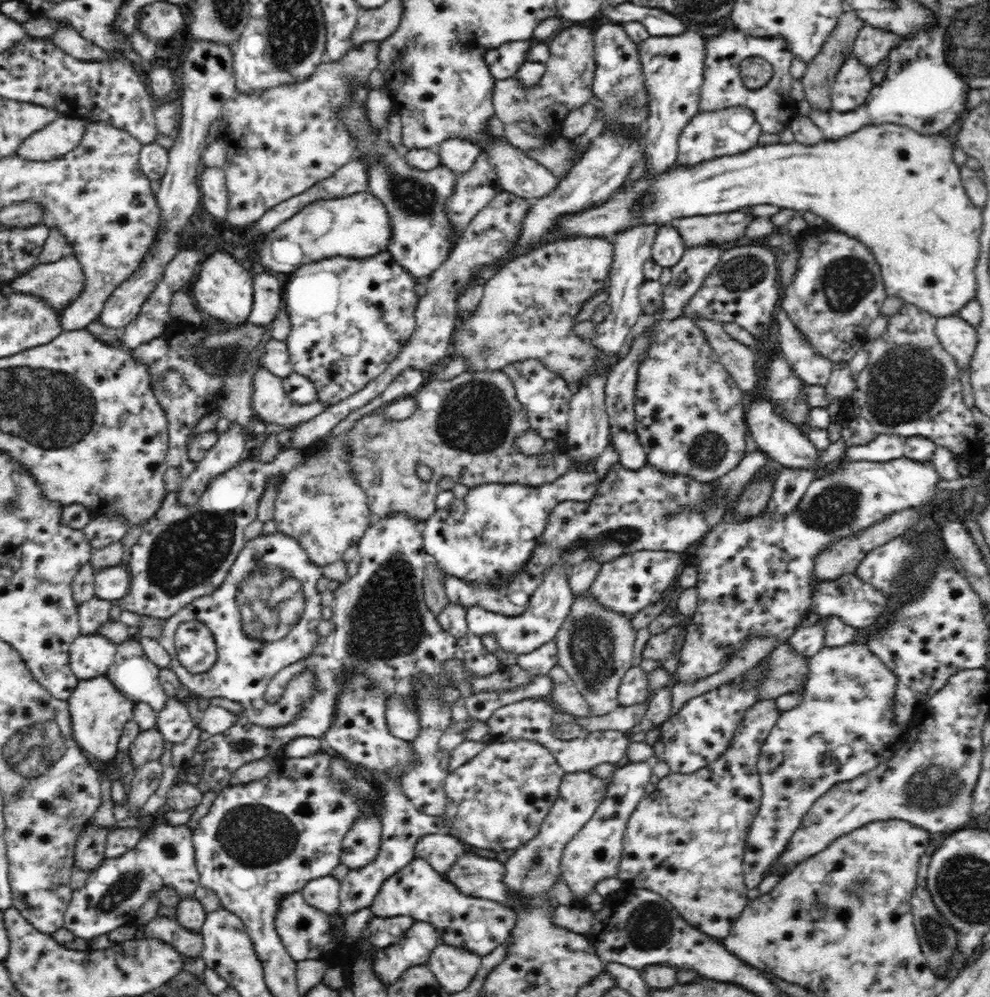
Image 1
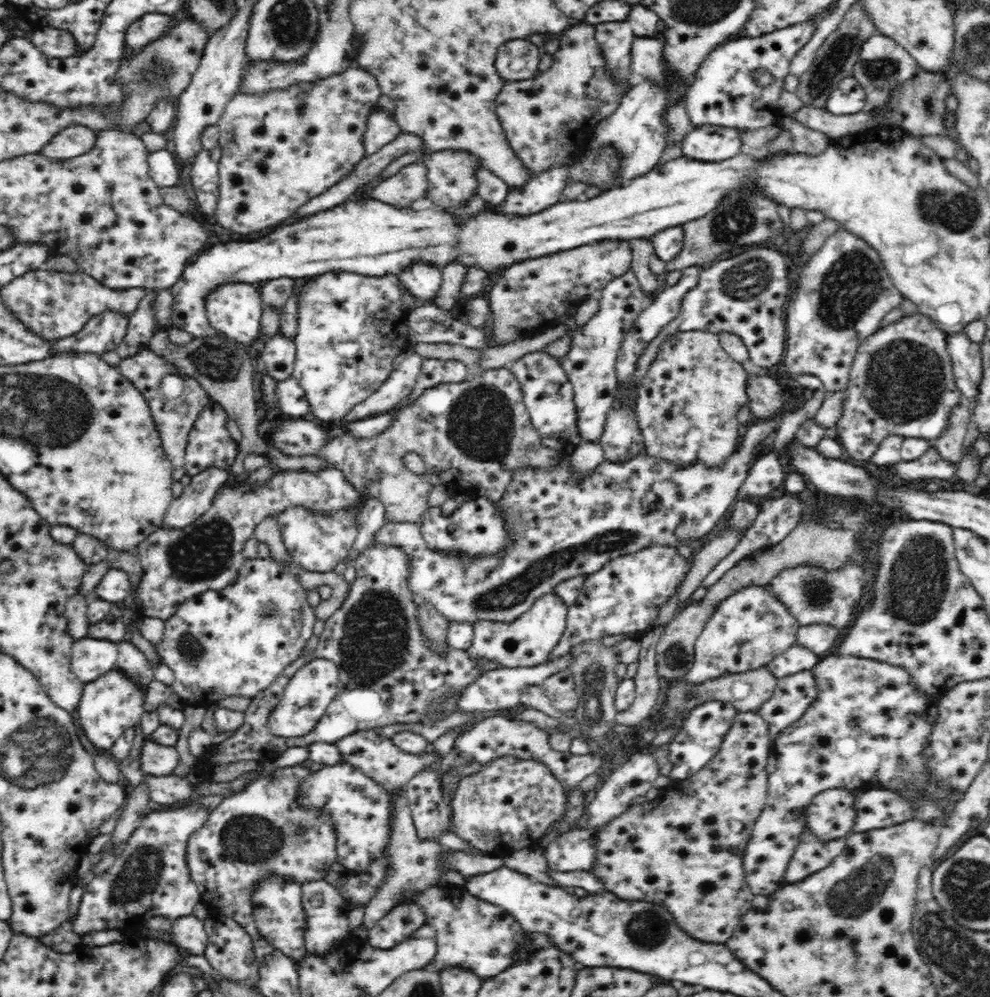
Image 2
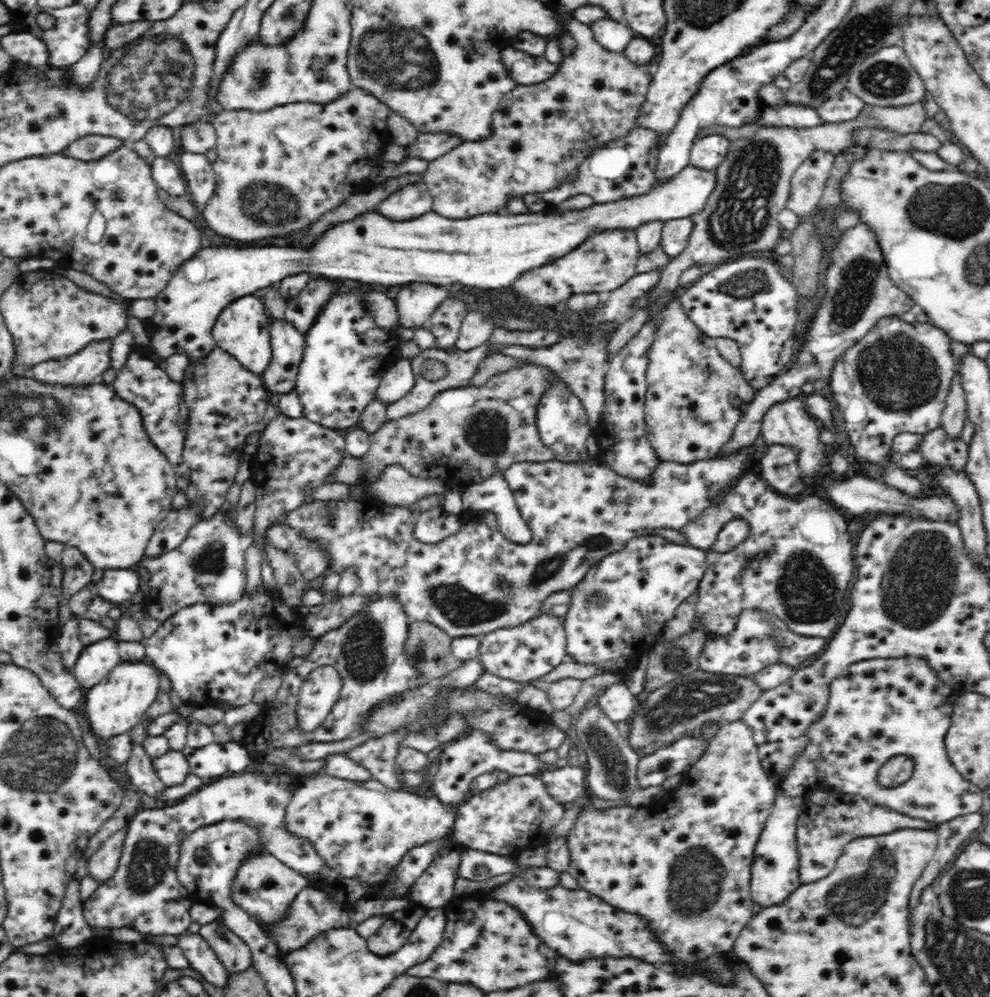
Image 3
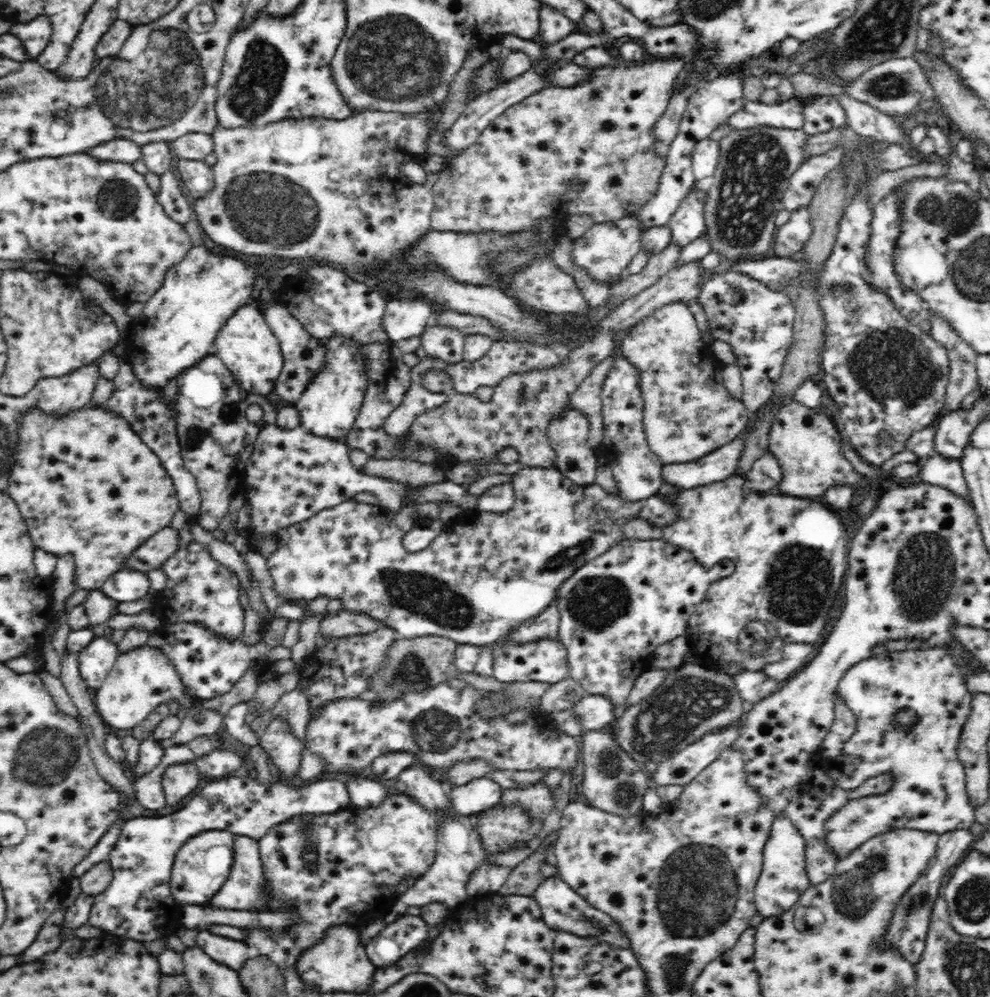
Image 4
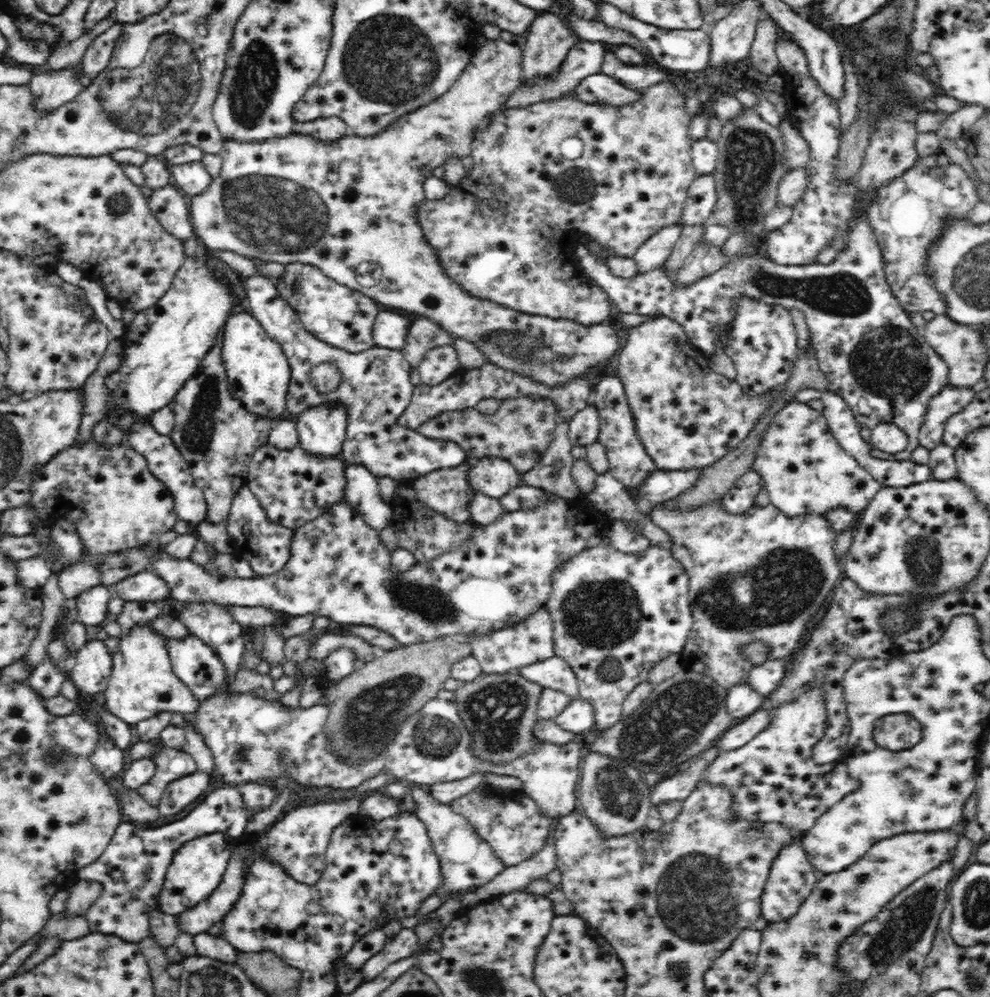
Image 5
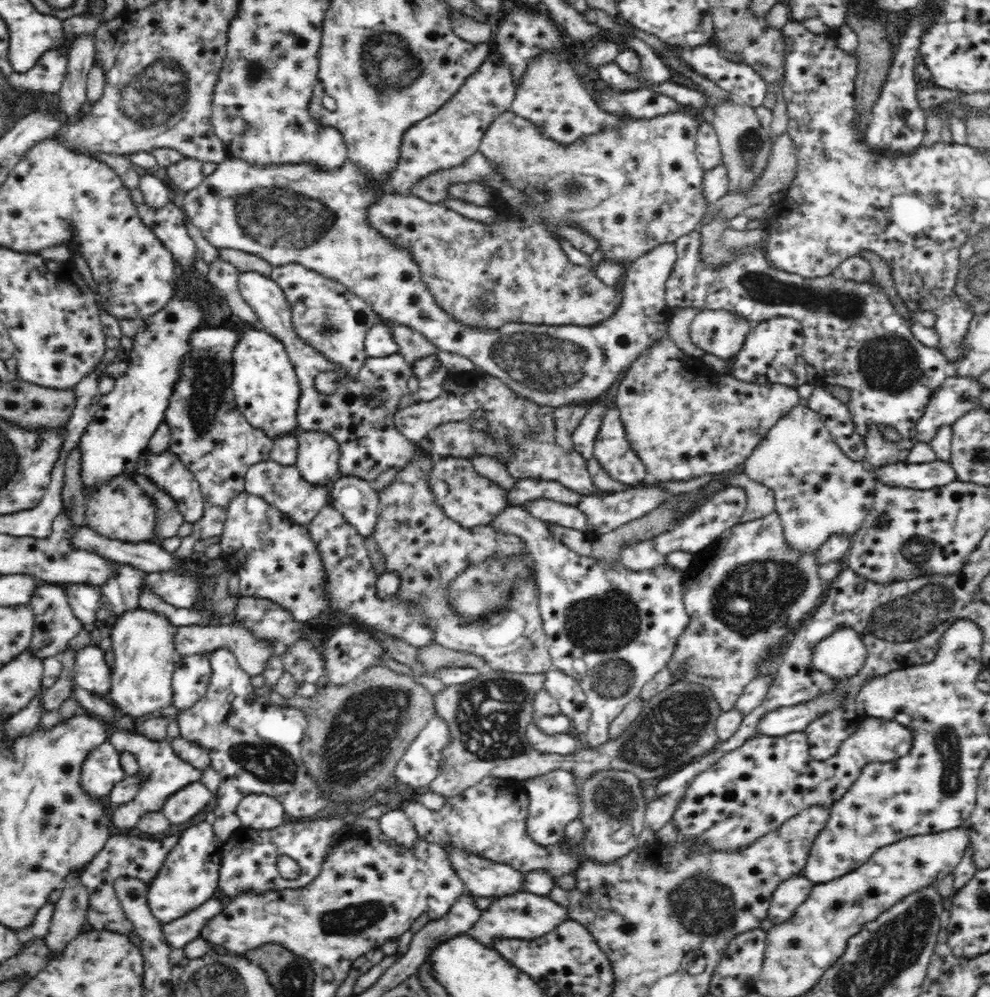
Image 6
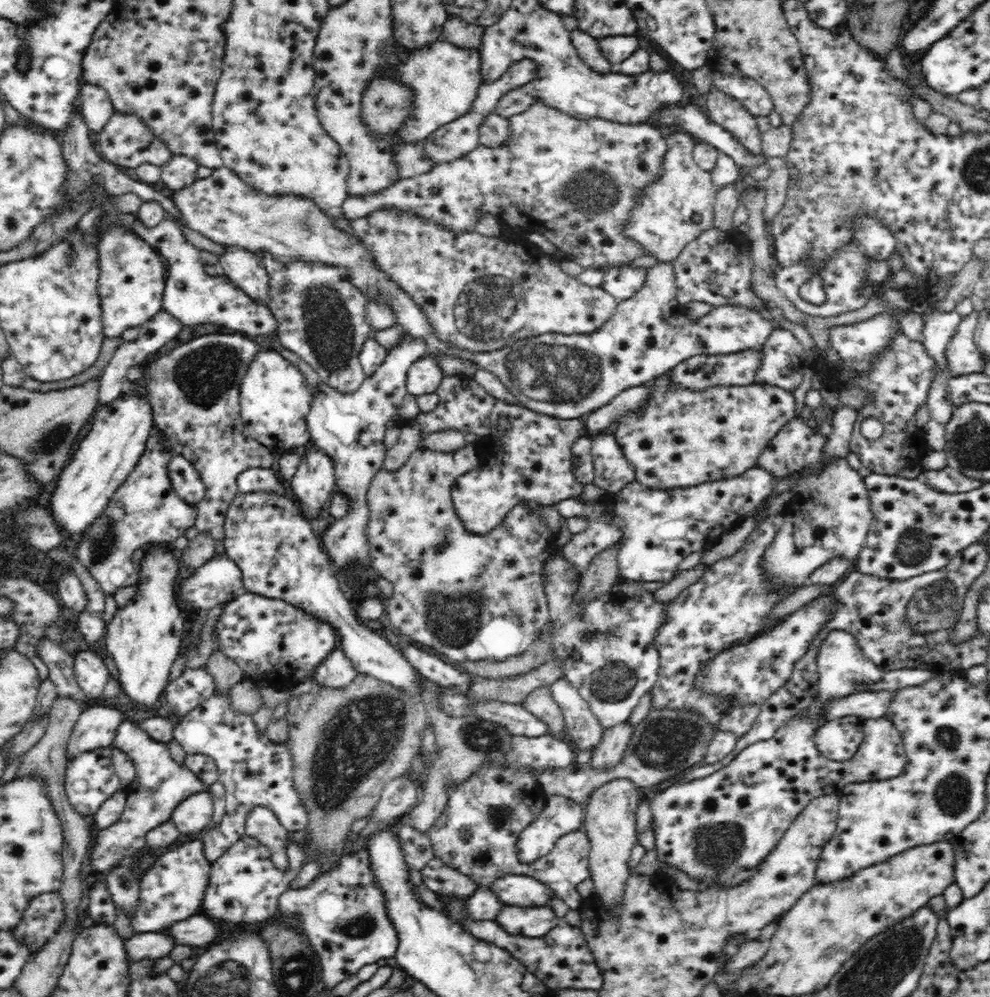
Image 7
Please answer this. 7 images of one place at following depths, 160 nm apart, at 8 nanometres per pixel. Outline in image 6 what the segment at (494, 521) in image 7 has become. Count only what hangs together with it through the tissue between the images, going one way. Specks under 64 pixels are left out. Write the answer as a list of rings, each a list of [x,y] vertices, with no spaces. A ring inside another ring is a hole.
[[[473,371],[450,373],[443,385],[443,392],[432,402],[413,403],[396,412],[393,416],[395,427],[408,443],[420,446],[421,440],[430,431],[444,423],[453,421],[487,421],[487,432],[504,441],[512,449],[511,459],[506,460],[506,471],[517,481],[556,481],[581,495],[603,494],[592,485],[586,461],[573,444],[573,432],[582,424],[586,416],[584,404],[565,404],[562,408],[533,404],[524,396],[517,396],[499,378],[486,375],[483,378]],[[456,457],[439,458],[429,476],[429,486],[435,494],[437,504],[444,510],[448,519],[454,520],[460,527],[488,527],[502,512],[512,508],[507,501],[507,493],[497,482],[478,474],[473,468],[471,459]]]

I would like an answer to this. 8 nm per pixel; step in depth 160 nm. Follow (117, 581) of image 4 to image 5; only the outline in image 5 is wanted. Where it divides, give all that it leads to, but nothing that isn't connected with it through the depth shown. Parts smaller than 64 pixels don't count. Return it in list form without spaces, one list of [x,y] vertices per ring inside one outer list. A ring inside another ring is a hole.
[[[146,570],[116,583],[116,592],[123,600],[159,603],[171,598],[169,584],[156,573]]]

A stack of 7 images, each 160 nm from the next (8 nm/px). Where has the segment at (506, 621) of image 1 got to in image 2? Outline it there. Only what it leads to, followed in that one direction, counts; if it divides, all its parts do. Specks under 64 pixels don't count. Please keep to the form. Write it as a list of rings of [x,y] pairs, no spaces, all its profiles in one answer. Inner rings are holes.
[[[548,593],[538,597],[532,608],[528,612],[524,612],[516,620],[512,622],[496,622],[496,621],[478,621],[473,624],[473,644],[472,652],[476,657],[486,662],[494,662],[499,667],[506,668],[530,668],[544,663],[550,662],[553,650],[560,642],[564,631],[566,630],[566,612],[568,606],[558,595]]]

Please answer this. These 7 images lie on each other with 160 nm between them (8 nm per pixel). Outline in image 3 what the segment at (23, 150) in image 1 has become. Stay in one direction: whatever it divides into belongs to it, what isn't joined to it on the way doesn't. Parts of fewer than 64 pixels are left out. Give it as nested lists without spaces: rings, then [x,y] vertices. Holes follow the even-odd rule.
[[[88,135],[72,141],[62,154],[78,160],[96,160],[124,146],[125,143],[130,144],[113,136]]]

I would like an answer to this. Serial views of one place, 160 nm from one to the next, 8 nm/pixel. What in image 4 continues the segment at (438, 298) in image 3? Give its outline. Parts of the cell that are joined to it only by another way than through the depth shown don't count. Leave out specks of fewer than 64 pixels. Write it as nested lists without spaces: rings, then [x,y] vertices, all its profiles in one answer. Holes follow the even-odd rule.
[[[418,297],[402,299],[395,298],[387,301],[384,308],[383,326],[388,340],[398,343],[401,340],[421,336],[425,331],[427,320],[434,313],[432,304]]]

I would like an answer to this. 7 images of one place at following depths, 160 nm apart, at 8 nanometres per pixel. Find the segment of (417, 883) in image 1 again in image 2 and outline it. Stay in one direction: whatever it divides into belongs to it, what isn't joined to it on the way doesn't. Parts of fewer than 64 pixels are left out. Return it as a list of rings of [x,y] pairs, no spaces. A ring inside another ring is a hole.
[[[434,886],[416,898],[426,915],[426,923],[432,925],[437,935],[436,956],[430,960],[428,971],[439,974],[444,968],[462,967],[475,972],[482,980],[491,979],[512,964],[528,960],[538,951],[531,946],[528,934],[516,920],[495,904],[485,902],[465,890]]]

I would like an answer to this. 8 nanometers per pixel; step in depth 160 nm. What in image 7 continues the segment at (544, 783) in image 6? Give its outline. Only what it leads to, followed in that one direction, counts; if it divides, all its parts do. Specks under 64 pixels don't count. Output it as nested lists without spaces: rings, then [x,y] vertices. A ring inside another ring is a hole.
[[[546,794],[545,807],[539,812],[541,815],[519,834],[516,850],[520,862],[523,864],[534,864],[536,860],[540,860],[540,857],[548,855],[552,851],[554,844],[561,836],[575,830],[582,830],[585,807],[568,799],[568,796]]]

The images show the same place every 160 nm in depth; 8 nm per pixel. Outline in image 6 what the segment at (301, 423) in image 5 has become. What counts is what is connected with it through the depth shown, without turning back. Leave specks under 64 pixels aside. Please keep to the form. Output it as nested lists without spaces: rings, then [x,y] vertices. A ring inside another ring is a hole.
[[[304,431],[296,434],[299,443],[295,462],[300,478],[310,485],[328,486],[338,478],[339,442],[322,431]]]

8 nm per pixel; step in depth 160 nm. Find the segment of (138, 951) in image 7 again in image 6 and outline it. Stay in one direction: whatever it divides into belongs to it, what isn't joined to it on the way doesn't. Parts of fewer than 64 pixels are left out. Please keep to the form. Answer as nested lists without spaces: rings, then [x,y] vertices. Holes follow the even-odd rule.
[[[215,897],[198,908],[192,909],[188,916],[182,916],[170,924],[163,924],[164,940],[168,942],[170,948],[184,948],[186,944],[200,937],[204,926],[208,924],[214,916],[221,914],[223,905],[226,902]]]

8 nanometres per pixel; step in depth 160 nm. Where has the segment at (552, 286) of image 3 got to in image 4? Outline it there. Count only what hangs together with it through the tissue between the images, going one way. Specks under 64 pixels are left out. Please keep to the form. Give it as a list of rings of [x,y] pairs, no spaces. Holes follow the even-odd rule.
[[[624,217],[609,223],[596,223],[584,236],[573,240],[572,260],[588,271],[598,282],[616,282],[632,258],[640,252],[644,229],[632,217]]]

